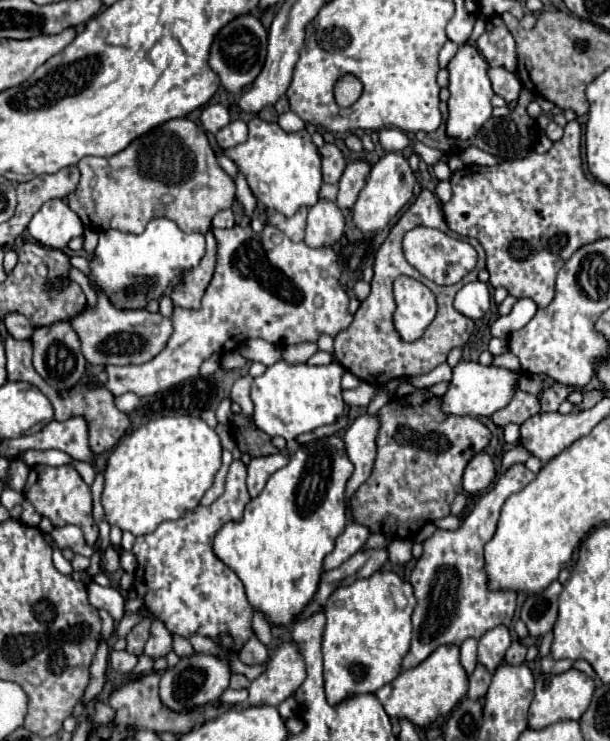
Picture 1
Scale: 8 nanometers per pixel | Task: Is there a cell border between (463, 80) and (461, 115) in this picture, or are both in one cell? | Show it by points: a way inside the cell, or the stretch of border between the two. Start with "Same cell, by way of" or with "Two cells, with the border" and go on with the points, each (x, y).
Same cell, by way of (467, 98)

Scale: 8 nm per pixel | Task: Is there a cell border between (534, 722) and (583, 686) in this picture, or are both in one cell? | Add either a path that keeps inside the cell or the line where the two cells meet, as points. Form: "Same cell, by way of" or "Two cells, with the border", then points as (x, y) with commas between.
Same cell, by way of (570, 704)

